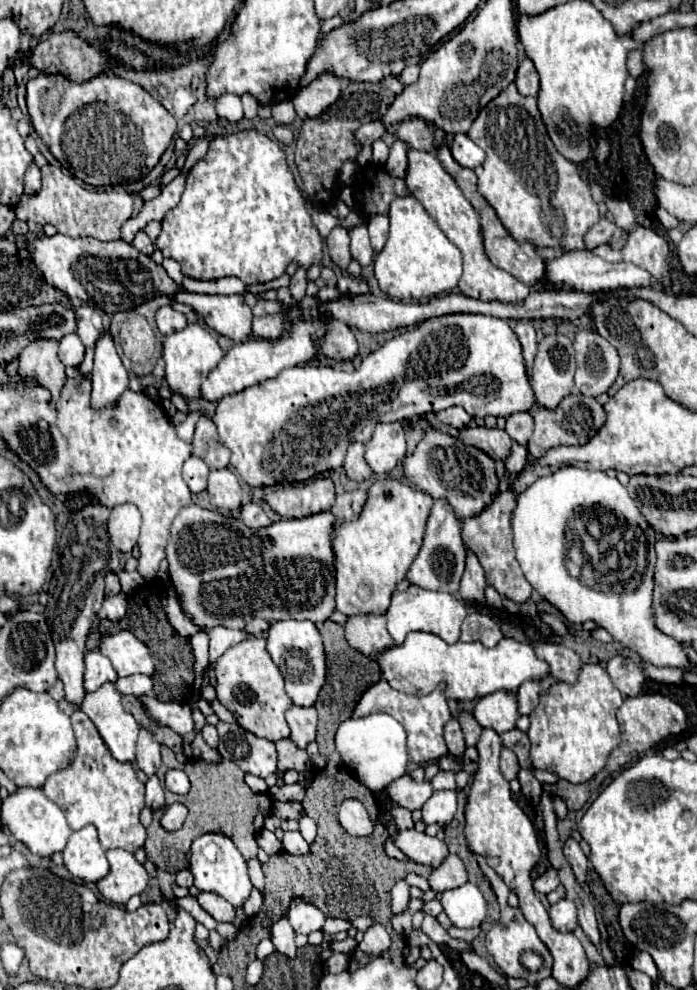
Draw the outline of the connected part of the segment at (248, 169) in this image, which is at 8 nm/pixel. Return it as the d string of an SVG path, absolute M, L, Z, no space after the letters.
M244 130L244 132L234 132L234 134L224 134L224 136L216 136L210 140L208 152L206 156L194 164L194 168L188 174L186 180L186 188L182 194L182 200L176 208L172 208L164 220L162 220L162 234L156 240L156 248L160 248L160 252L166 258L174 258L180 262L182 272L190 278L198 278L198 280L214 280L214 278L224 278L224 276L240 276L246 284L254 284L254 282L268 282L274 278L280 278L286 272L286 266L290 262L296 262L300 268L308 270L312 264L320 264L322 260L322 238L318 234L318 230L312 224L312 218L306 210L306 200L302 198L302 192L292 176L292 170L288 168L286 162L286 154L280 148L280 144L276 140L270 140L266 134L254 132L254 130Z

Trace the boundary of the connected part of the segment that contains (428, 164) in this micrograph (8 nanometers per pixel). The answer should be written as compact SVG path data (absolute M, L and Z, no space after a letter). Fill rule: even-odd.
M414 148L408 150L406 186L412 192L412 196L420 200L428 216L434 218L434 222L448 236L448 240L460 248L464 256L464 274L458 282L458 288L462 290L462 294L476 300L498 300L504 304L520 304L526 300L526 296L530 294L530 288L522 284L518 278L514 278L512 274L492 266L492 262L486 258L482 248L482 232L478 228L478 212L462 196L458 184L442 168L442 164L436 160L434 154L426 150L414 150Z

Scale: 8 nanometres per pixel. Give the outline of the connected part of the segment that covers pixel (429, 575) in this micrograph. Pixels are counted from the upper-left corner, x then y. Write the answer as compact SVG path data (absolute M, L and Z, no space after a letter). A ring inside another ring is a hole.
M436 500L434 508L428 518L426 534L424 534L424 544L420 548L420 554L412 562L412 566L406 572L406 580L414 586L428 588L428 590L440 590L458 596L460 588L460 578L464 572L464 544L460 536L460 522L454 516L452 508L444 500Z

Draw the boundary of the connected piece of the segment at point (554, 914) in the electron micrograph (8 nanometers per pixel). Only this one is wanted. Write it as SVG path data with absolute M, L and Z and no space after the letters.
M564 898L564 900L560 900L558 904L554 904L554 906L550 908L550 920L552 920L554 928L560 930L560 932L574 932L574 928L578 926L574 902Z

